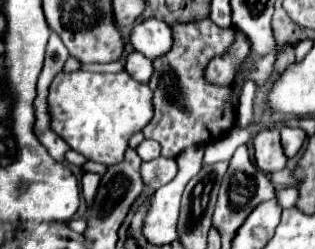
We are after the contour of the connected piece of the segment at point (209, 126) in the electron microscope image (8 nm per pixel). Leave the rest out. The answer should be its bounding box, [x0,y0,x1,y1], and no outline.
[142,18,236,158]

